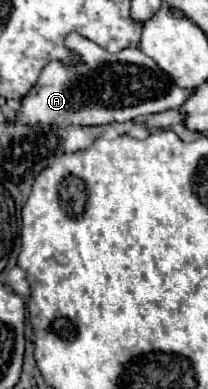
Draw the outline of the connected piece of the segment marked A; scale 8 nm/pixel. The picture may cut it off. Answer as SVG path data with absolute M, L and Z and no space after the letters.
M70 33L66 37L66 47L82 53L82 65L78 65L78 69L66 69L66 65L46 65L28 97L22 99L22 109L18 111L16 121L26 121L26 125L46 123L58 127L106 125L112 121L122 123L178 109L192 95L192 89L178 87L170 75L164 73L138 47L108 53L78 33Z

